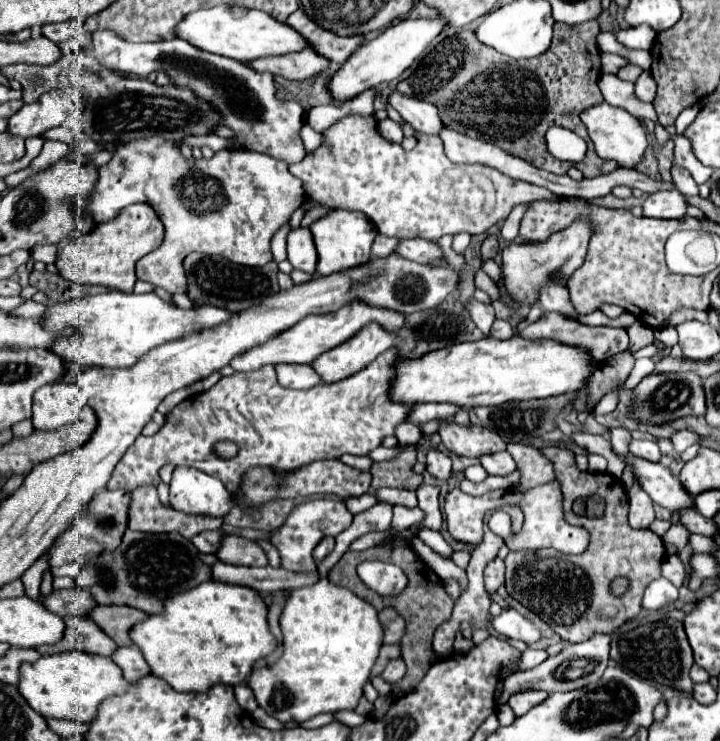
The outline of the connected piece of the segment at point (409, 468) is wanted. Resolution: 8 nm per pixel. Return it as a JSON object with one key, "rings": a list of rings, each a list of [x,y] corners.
{"rings":[[[397,443],[397,447],[401,447],[401,453],[389,461],[379,461],[371,465],[371,475],[373,475],[373,489],[381,489],[381,487],[401,487],[401,489],[417,489],[423,483],[423,477],[413,473],[413,465],[415,465],[415,455],[417,455],[417,447],[415,445],[401,445]]]}

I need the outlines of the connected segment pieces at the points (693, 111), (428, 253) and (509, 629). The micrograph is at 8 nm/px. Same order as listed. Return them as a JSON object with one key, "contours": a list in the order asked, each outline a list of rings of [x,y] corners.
{"contours":[[[[693,105],[693,107],[685,109],[685,113],[681,113],[681,115],[677,117],[677,121],[675,121],[677,135],[683,135],[683,133],[685,133],[685,129],[695,121],[695,115],[697,115],[697,113],[699,113],[699,107],[697,107],[697,105]]],[[[399,239],[393,253],[397,253],[399,257],[407,257],[415,263],[431,263],[443,257],[443,251],[433,241],[425,239]]],[[[515,609],[503,611],[501,615],[493,617],[493,629],[509,639],[519,639],[525,643],[535,643],[541,639],[539,629]]]]}

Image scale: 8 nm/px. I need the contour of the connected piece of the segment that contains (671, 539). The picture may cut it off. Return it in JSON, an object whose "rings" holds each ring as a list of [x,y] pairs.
{"rings":[[[673,523],[671,525],[671,529],[665,533],[665,543],[671,543],[671,545],[675,545],[677,547],[677,551],[681,551],[685,545],[687,545],[687,539],[689,539],[689,531],[683,527],[683,525],[679,525],[679,523]]]}

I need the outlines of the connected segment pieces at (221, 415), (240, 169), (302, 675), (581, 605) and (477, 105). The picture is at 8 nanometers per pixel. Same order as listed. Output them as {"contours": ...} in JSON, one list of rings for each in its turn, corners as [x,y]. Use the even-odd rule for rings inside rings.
{"contours":[[[[391,347],[371,365],[337,383],[319,383],[313,389],[293,391],[277,383],[273,365],[251,373],[223,377],[205,393],[193,395],[165,417],[165,425],[151,437],[139,437],[117,463],[107,489],[131,491],[141,485],[157,485],[159,469],[165,463],[199,469],[223,481],[229,493],[239,493],[243,475],[253,467],[269,467],[275,473],[289,473],[321,459],[339,459],[345,453],[367,455],[379,447],[383,437],[407,421],[411,405],[393,403],[389,397],[395,379],[399,349]],[[217,441],[235,441],[239,455],[221,461],[213,455]]],[[[143,137],[129,143],[103,143],[103,149],[111,153],[111,161],[99,167],[99,177],[95,191],[85,199],[83,215],[89,215],[95,225],[116,217],[116,211],[132,203],[147,203],[155,209],[157,217],[165,225],[165,239],[161,247],[141,258],[135,268],[137,279],[149,281],[155,287],[163,287],[173,293],[187,293],[187,277],[183,269],[183,259],[197,251],[203,255],[221,255],[233,263],[263,267],[273,259],[271,237],[275,231],[289,221],[291,213],[305,201],[303,181],[293,177],[285,161],[273,159],[263,153],[253,153],[245,149],[225,149],[217,151],[211,159],[185,159],[179,147],[163,137]]],[[[377,503],[371,509],[367,509],[365,513],[355,515],[351,527],[347,527],[343,533],[339,533],[335,537],[336,543],[333,551],[317,565],[321,576],[317,585],[294,590],[291,599],[285,603],[283,613],[279,617],[279,625],[281,625],[281,633],[283,633],[283,655],[269,667],[253,669],[247,679],[247,685],[251,687],[257,705],[267,715],[271,715],[283,723],[287,723],[287,721],[301,723],[319,713],[335,713],[341,709],[357,707],[357,701],[363,697],[363,685],[369,679],[369,671],[381,649],[383,627],[379,623],[377,611],[367,601],[361,601],[355,593],[351,593],[351,597],[347,597],[349,589],[329,583],[328,571],[349,551],[349,545],[355,539],[359,539],[361,535],[367,535],[373,531],[379,531],[379,533],[389,531],[391,529],[391,509],[393,507],[389,507],[387,503],[385,505]]],[[[549,445],[541,451],[555,465],[555,475],[561,483],[563,493],[563,513],[566,522],[583,525],[589,531],[589,547],[581,555],[561,555],[557,551],[509,551],[509,555],[505,557],[505,565],[499,557],[495,557],[485,567],[485,589],[493,593],[505,581],[507,593],[513,599],[517,599],[521,605],[537,613],[547,625],[551,625],[551,629],[557,635],[561,635],[569,643],[579,643],[597,631],[613,633],[625,621],[639,615],[645,587],[661,577],[659,567],[665,557],[665,547],[661,537],[655,535],[651,529],[629,527],[627,491],[619,479],[607,473],[591,475],[579,471],[575,465],[575,453],[571,449]],[[591,495],[599,495],[605,501],[603,517],[589,519],[575,515],[571,509],[573,501],[577,497]],[[627,533],[629,537],[625,537]],[[617,575],[625,575],[631,581],[629,591],[621,599],[615,599],[609,593],[609,583]]],[[[587,21],[585,25],[555,23],[551,47],[539,57],[517,61],[479,43],[473,37],[473,31],[459,31],[439,43],[419,63],[411,77],[399,81],[397,91],[437,105],[445,127],[465,133],[473,139],[495,143],[507,153],[513,153],[515,157],[521,157],[549,173],[565,175],[573,165],[585,177],[609,173],[617,169],[617,163],[601,161],[593,153],[593,143],[579,119],[579,113],[585,107],[603,101],[603,95],[597,87],[597,77],[601,73],[599,49],[595,43],[597,33],[597,21]],[[553,125],[571,129],[587,141],[587,153],[583,161],[559,161],[547,151],[545,133]]]]}

